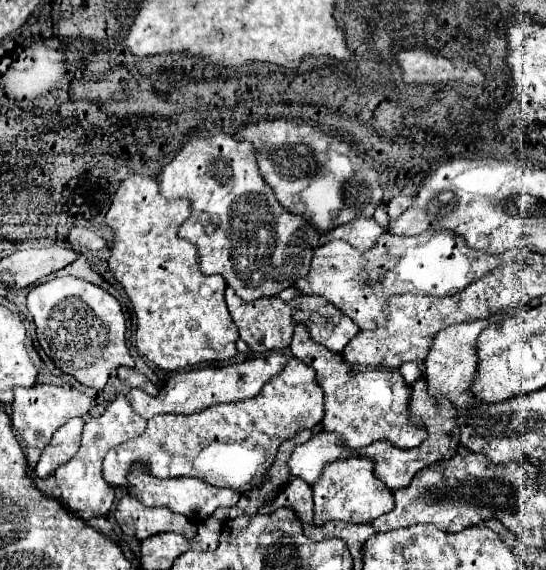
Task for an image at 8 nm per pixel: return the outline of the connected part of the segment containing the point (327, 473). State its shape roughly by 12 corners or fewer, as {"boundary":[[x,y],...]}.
{"boundary":[[345,457],[311,485],[315,525],[371,523],[395,507],[373,459]]}

